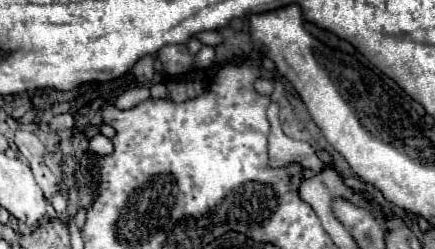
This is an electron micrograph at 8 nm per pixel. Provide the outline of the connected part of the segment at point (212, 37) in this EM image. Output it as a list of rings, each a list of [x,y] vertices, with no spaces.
[[[211,30],[211,32],[199,32],[197,34],[197,38],[203,42],[203,44],[207,44],[207,46],[219,46],[219,44],[223,44],[223,38],[221,38],[221,34],[219,32],[215,32],[215,30]]]

